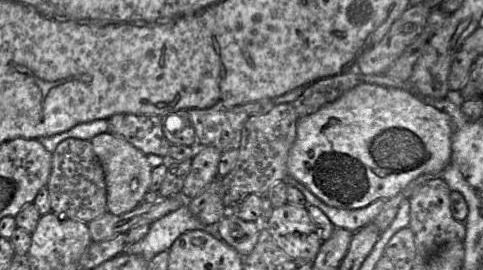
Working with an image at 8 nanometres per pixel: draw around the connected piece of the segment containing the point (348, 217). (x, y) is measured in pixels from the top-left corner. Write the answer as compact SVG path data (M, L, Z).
M287 177L286 182L303 193L308 204L319 208L334 224L335 227L346 229L352 233L373 222L381 212L388 199L378 199L375 202L358 209L341 209L329 206L316 197L304 184Z

